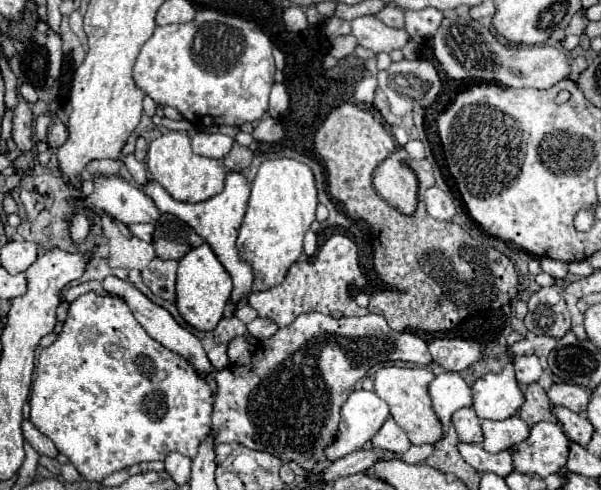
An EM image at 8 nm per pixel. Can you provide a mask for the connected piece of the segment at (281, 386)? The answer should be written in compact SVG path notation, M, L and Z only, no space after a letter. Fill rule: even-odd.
M301 313L291 325L259 341L249 365L229 365L215 373L219 393L211 415L211 437L215 445L241 443L291 459L307 473L319 473L331 465L323 461L323 449L335 437L343 401L373 365L385 361L429 365L431 353L421 337L393 331L385 317L375 313L339 319L325 313Z

